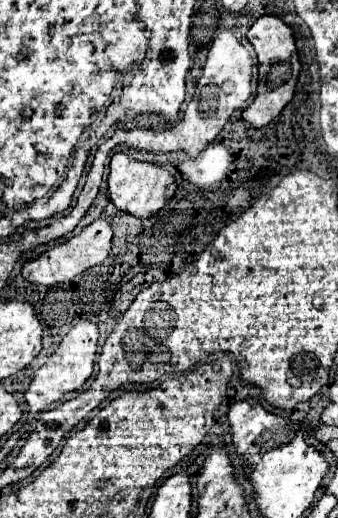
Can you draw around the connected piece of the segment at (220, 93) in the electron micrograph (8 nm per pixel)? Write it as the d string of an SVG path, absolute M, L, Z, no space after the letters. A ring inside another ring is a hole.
M218 30L216 36L214 36L214 40L212 40L212 44L210 44L210 48L208 48L208 60L206 60L206 66L202 70L202 78L198 80L196 94L194 94L192 102L188 104L188 108L184 112L184 118L176 126L164 126L166 130L158 130L158 132L144 130L144 128L134 128L132 132L116 130L116 134L110 140L106 140L96 151L92 168L88 172L84 190L78 196L76 206L64 218L56 220L54 224L50 224L46 228L36 230L30 238L26 238L26 242L36 248L40 244L48 244L52 240L68 236L78 226L78 222L84 218L84 214L88 212L90 204L94 202L94 198L98 194L106 160L112 154L112 150L116 150L118 146L120 148L126 146L128 150L148 150L148 152L156 152L156 154L158 152L176 152L176 150L182 150L188 156L198 156L208 144L212 144L218 138L218 134L222 132L224 124L230 120L230 114L236 108L244 108L246 106L246 102L252 96L252 92L250 92L250 80L252 80L252 58L250 58L250 52L238 42L238 38L230 30Z

